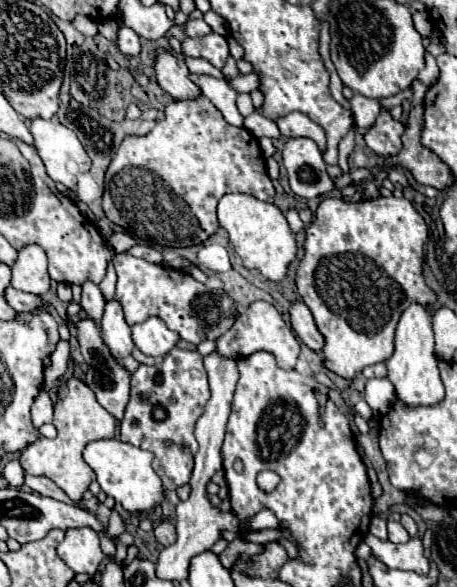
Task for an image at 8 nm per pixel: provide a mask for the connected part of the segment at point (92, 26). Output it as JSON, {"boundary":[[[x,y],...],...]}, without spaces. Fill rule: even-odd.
{"boundary":[[[75,16],[73,26],[75,26],[81,34],[85,34],[85,36],[95,36],[95,34],[97,34],[97,24],[95,24],[95,20],[89,18],[89,16]]]}

